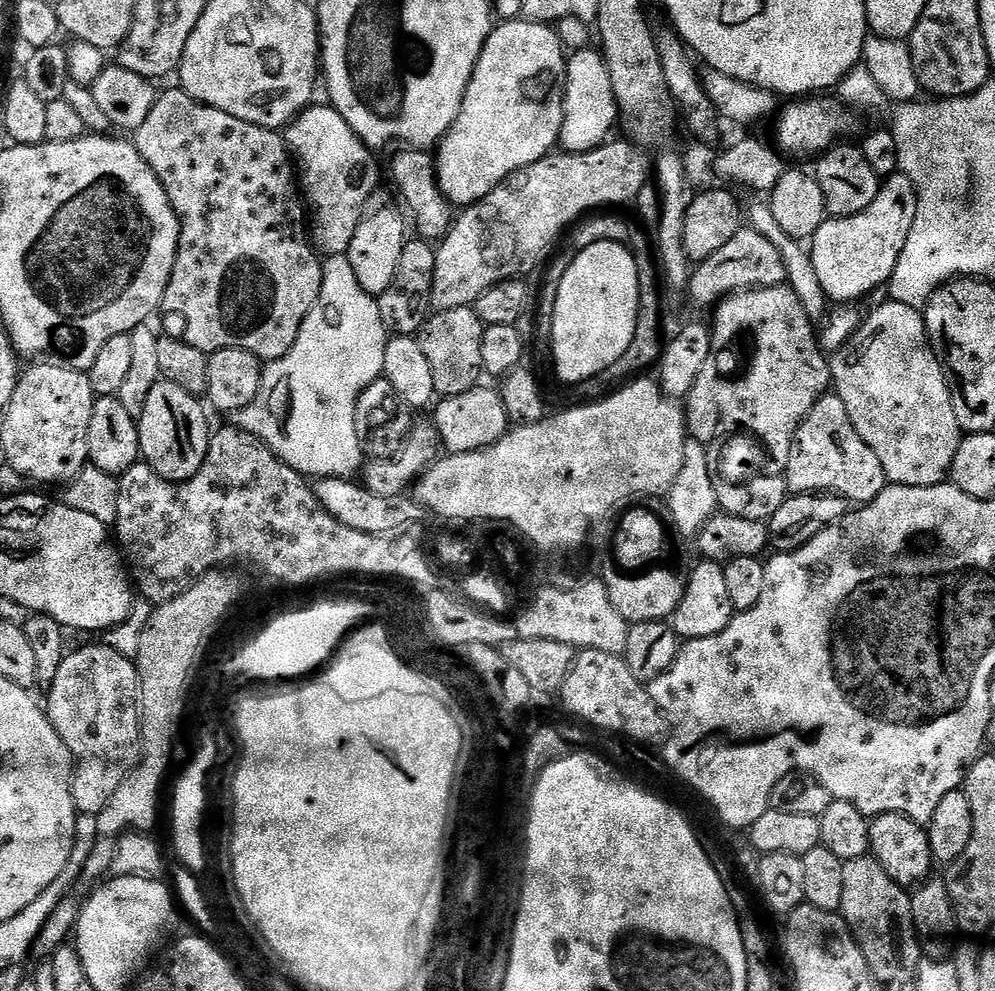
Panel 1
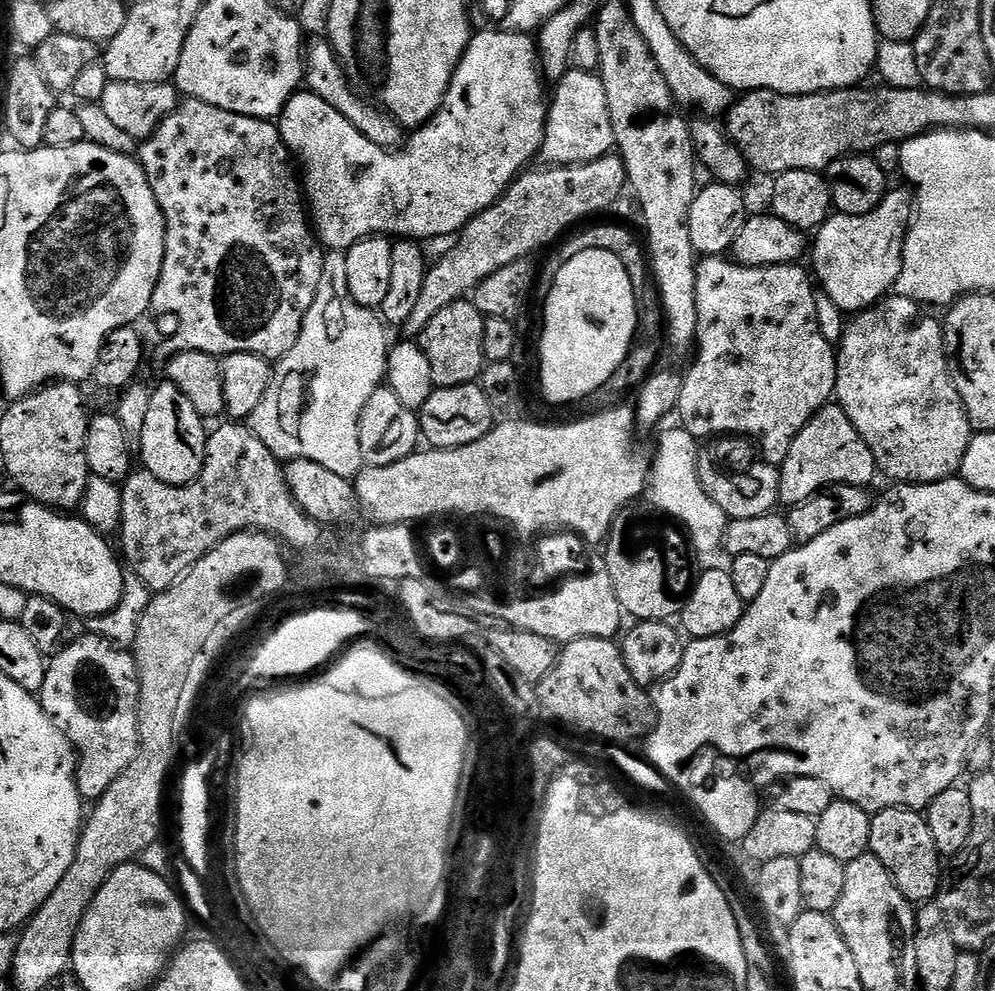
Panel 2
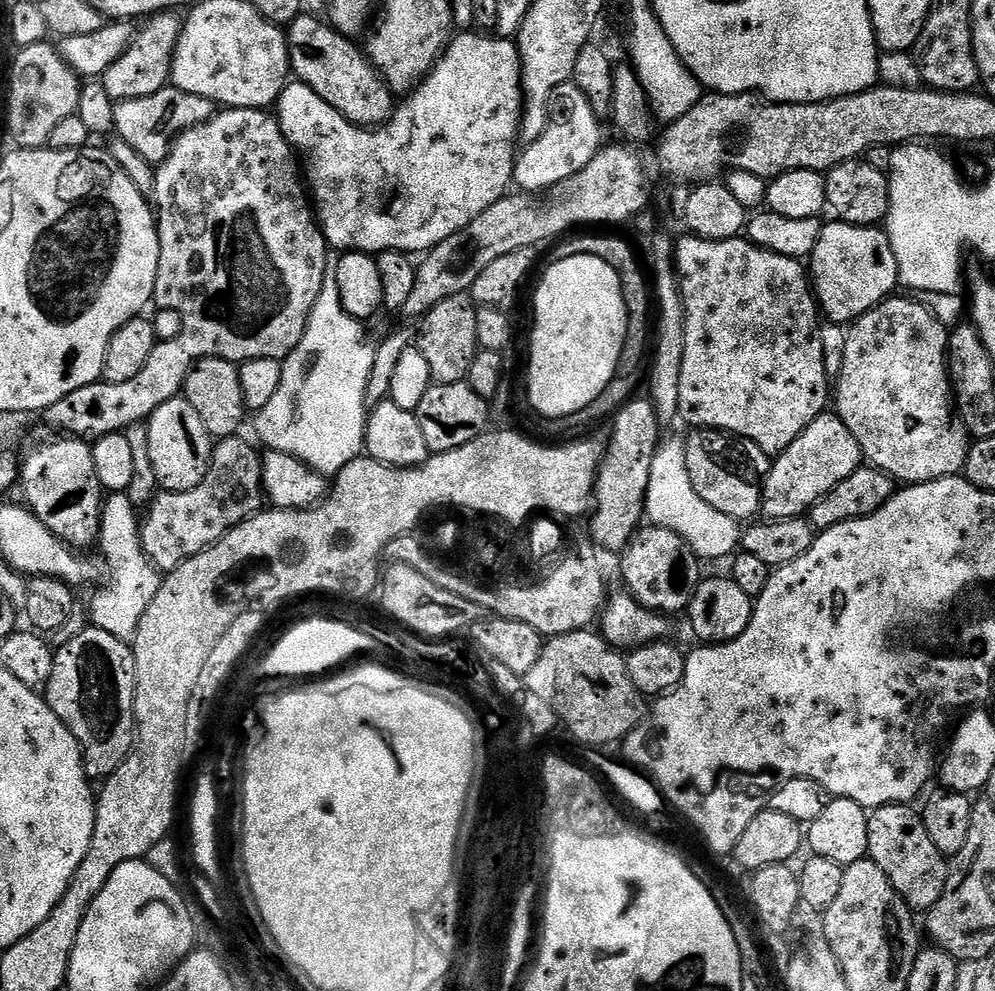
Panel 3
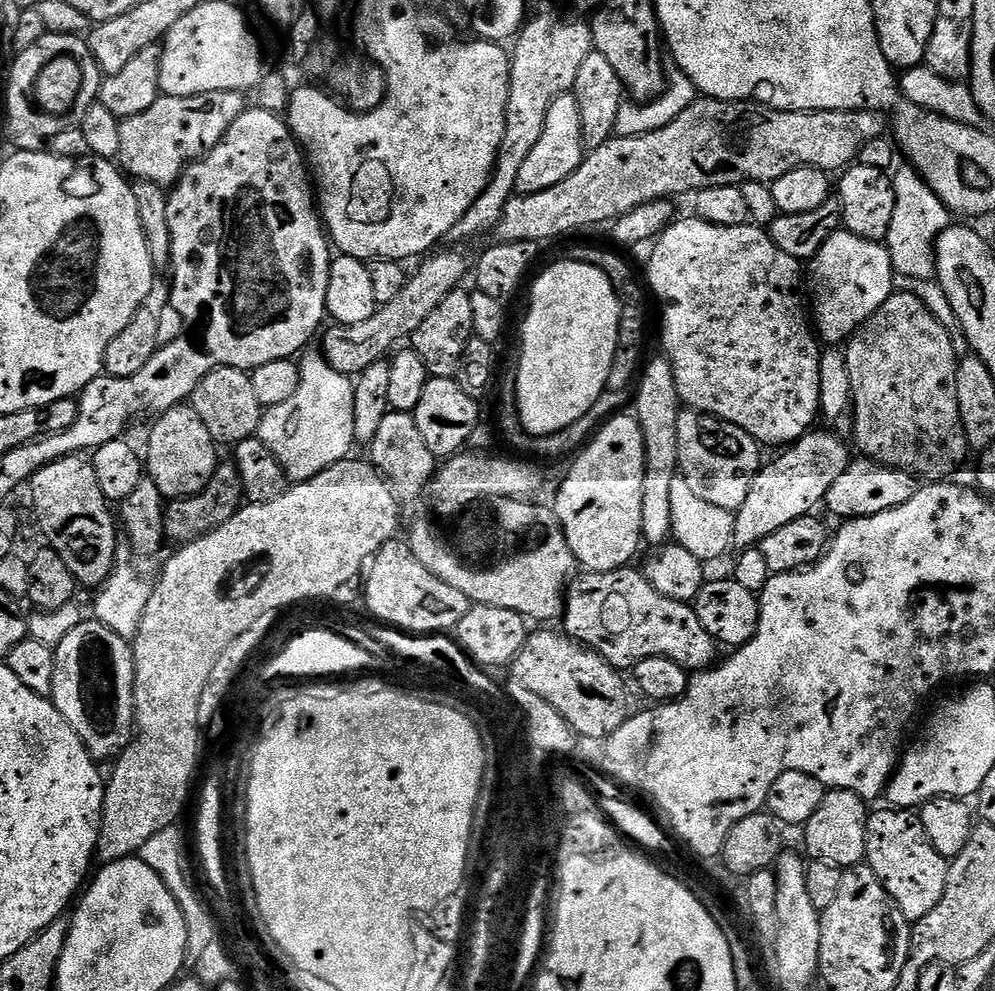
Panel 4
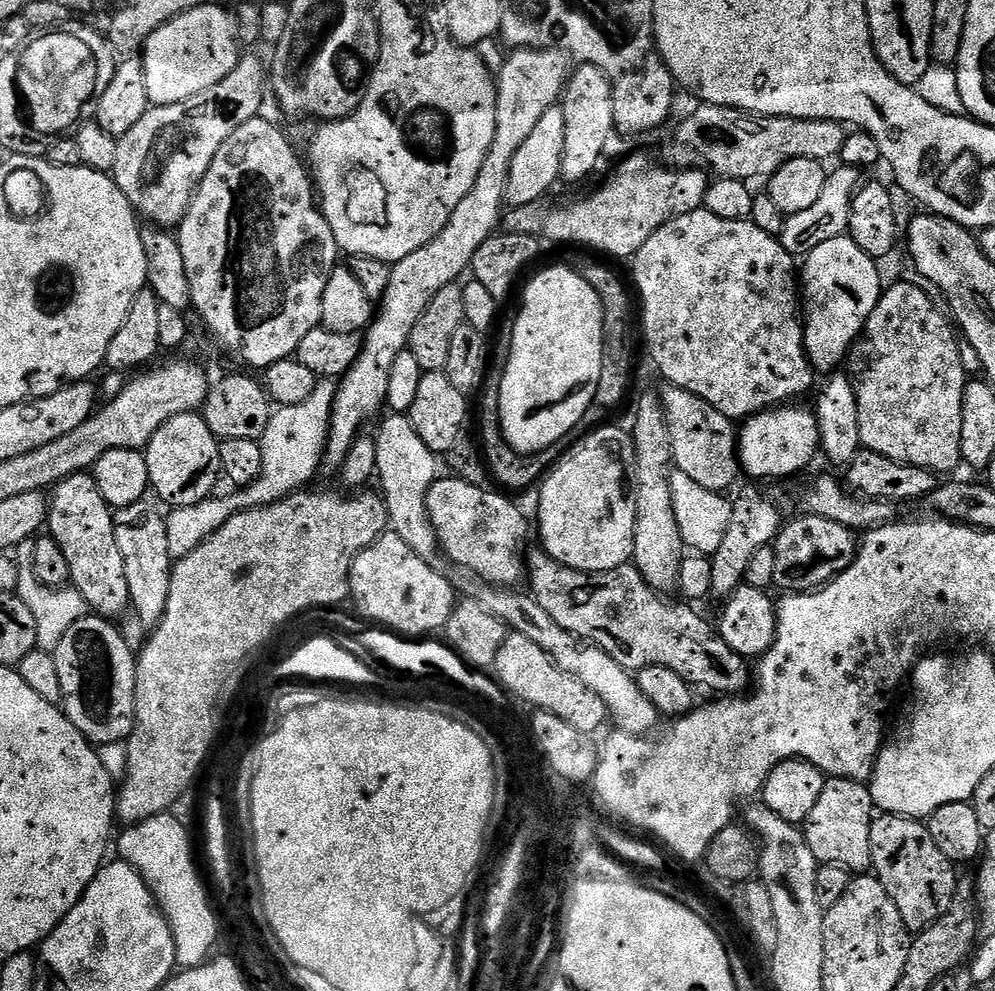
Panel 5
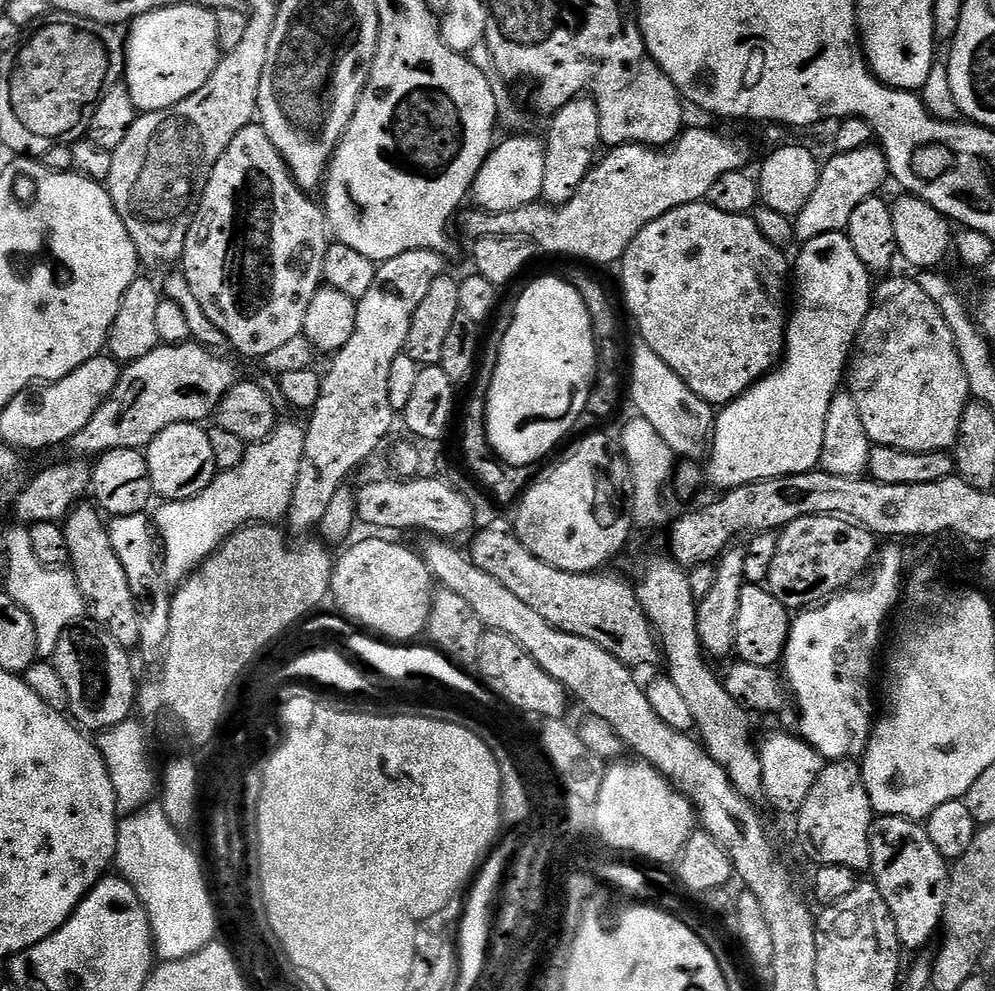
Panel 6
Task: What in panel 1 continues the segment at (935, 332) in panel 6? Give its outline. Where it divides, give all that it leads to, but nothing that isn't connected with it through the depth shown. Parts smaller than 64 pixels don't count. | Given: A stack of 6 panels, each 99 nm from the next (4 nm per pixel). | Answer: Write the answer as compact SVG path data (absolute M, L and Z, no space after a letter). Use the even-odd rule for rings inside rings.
M889 299L888 304L880 304L872 313L863 317L860 328L848 341L846 341L839 350L831 353L830 363L832 365L832 383L834 394L842 398L842 406L846 406L846 414L850 414L850 422L854 422L854 430L858 430L858 438L874 450L878 462L882 462L884 478L888 484L897 484L898 486L910 486L911 488L929 488L945 483L949 479L954 454L958 454L958 446L962 439L962 433L958 426L958 417L954 415L954 402L950 398L950 386L946 382L944 367L936 357L936 352L932 349L932 343L928 341L928 331L924 325L924 314L919 308L902 306L902 302Z

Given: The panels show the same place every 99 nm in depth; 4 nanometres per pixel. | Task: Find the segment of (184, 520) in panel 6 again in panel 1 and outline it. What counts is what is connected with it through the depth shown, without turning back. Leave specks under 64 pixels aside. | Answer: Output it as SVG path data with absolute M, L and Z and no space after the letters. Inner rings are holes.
M347 255L327 257L323 265L318 302L312 312L306 314L294 346L280 360L264 364L258 398L235 413L234 420L243 432L259 438L279 460L305 478L352 478L361 471L366 460L358 442L356 403L366 386L381 379L390 333L382 322L377 297L366 294L366 290L358 286L358 278L350 267Z

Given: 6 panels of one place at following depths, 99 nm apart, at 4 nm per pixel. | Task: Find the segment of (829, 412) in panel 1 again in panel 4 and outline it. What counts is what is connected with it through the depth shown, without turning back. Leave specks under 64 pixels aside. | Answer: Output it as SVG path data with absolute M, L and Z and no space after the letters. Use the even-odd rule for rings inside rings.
M809 430L801 440L791 445L773 464L765 463L746 494L746 502L737 508L734 515L733 545L737 549L755 548L774 530L786 526L803 516L811 516L816 507L824 504L826 494L842 470L850 463L848 448L836 432Z

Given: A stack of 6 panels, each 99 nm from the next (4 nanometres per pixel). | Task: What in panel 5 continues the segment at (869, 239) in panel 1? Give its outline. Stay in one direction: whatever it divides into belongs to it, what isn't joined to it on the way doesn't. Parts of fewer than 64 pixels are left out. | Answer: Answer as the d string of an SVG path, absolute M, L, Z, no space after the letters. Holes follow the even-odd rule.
M845 234L814 246L802 260L802 319L804 349L817 373L831 373L845 363L852 345L860 338L866 322L880 301L882 283L877 261L866 255Z

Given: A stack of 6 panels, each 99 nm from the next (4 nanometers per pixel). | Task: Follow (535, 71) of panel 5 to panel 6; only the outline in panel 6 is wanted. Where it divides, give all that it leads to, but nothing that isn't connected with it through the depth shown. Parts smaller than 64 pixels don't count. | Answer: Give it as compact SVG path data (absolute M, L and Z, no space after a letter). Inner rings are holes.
M430 248L410 250L406 254L398 254L398 258L383 261L377 267L376 277L366 290L366 298L359 300L356 306L354 334L350 334L350 342L342 346L339 352L331 357L332 365L328 373L323 373L320 382L320 397L316 407L311 409L312 421L306 424L304 433L304 453L302 466L298 466L298 483L294 485L294 498L288 507L286 524L296 534L312 534L317 531L326 515L330 501L340 487L345 485L348 475L363 460L368 460L380 448L380 443L388 436L392 428L394 413L390 406L390 366L394 358L402 355L406 346L406 334L410 334L410 322L414 318L414 310L418 310L422 298L430 291L430 285L445 275L444 260L439 251Z

